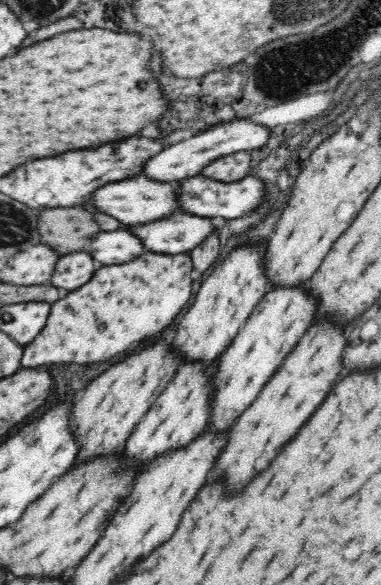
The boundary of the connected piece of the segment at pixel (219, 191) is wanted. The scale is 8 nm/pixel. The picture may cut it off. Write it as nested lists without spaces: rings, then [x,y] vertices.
[[[196,175],[196,177],[188,177],[188,179],[179,180],[180,189],[178,189],[178,201],[182,212],[186,214],[196,215],[198,217],[224,217],[226,219],[236,219],[244,217],[252,211],[256,211],[256,207],[260,207],[262,201],[268,201],[268,190],[264,188],[262,180],[247,176],[233,183],[223,183]]]

